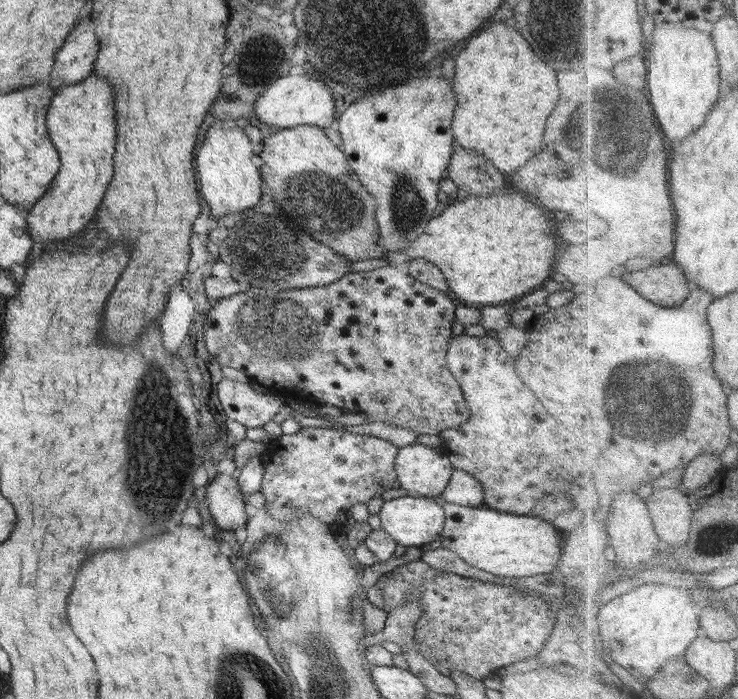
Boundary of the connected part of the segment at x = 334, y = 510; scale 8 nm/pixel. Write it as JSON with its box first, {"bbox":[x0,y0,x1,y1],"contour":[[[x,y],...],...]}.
{"bbox":[260,427,399,532],"contour":[[[304,427],[298,434],[283,434],[273,440],[266,449],[261,461],[264,470],[260,492],[266,497],[264,509],[272,518],[290,523],[294,511],[310,513],[328,525],[332,532],[344,530],[338,522],[340,511],[349,509],[359,502],[368,503],[371,498],[380,497],[389,488],[394,488],[397,481],[394,461],[399,448],[388,440],[354,434],[342,429]]]}

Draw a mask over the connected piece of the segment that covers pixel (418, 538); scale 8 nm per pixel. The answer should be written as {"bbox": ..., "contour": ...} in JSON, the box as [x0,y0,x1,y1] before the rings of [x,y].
{"bbox":[378,494,445,548],"contour":[[[403,494],[399,498],[384,502],[378,518],[381,520],[382,529],[388,532],[398,544],[406,547],[417,546],[421,548],[423,545],[441,538],[445,524],[445,510],[435,499],[414,498]]]}

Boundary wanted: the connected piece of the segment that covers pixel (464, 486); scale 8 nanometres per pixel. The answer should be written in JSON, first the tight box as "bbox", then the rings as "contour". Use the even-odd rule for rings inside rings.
{"bbox":[440,469,484,508],"contour":[[[453,469],[450,482],[440,496],[446,502],[476,508],[483,506],[484,487],[474,476],[460,469]]]}

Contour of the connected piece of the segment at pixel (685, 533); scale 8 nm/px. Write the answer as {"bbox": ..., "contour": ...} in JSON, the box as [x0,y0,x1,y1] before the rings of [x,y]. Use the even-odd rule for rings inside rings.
{"bbox":[648,488,695,547],"contour":[[[679,488],[654,489],[648,503],[658,536],[674,547],[688,544],[695,515],[689,495]]]}

